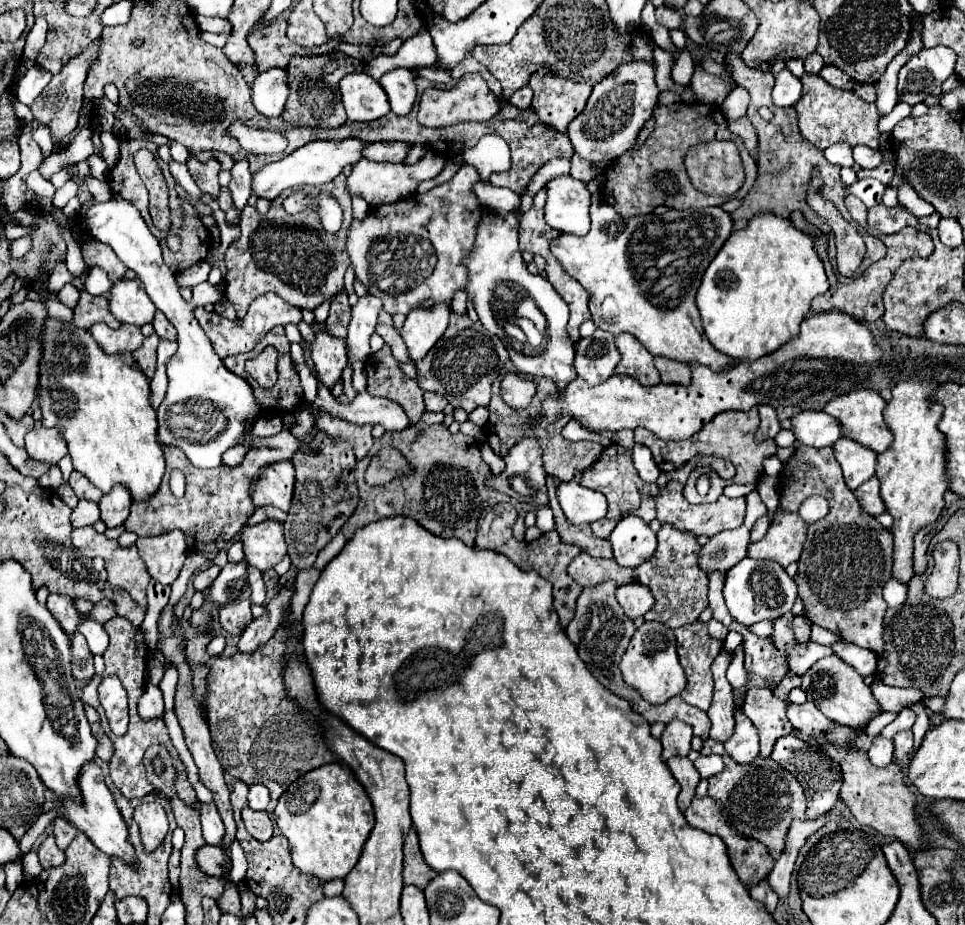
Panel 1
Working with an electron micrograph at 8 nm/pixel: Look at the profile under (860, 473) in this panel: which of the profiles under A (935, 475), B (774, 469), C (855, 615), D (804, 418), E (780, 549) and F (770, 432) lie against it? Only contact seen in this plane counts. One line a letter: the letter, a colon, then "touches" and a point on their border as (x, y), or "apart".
A: touches (875, 464)
B: apart
C: touches (841, 470)
D: touches (836, 440)
E: apart
F: apart

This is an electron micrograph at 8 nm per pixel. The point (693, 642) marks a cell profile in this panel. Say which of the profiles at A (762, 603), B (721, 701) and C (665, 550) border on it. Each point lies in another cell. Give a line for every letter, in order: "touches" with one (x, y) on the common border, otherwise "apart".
A: apart
B: touches (713, 680)
C: touches (686, 624)

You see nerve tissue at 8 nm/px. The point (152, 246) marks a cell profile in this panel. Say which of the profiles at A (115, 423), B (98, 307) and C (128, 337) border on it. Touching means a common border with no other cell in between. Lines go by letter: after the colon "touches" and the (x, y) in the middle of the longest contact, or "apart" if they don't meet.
A: touches (156, 428)
B: apart
C: apart

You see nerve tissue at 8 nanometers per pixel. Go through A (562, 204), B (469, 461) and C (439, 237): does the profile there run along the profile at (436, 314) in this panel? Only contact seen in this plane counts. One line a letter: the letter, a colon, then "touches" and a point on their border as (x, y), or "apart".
A: apart
B: apart
C: touches (430, 307)

